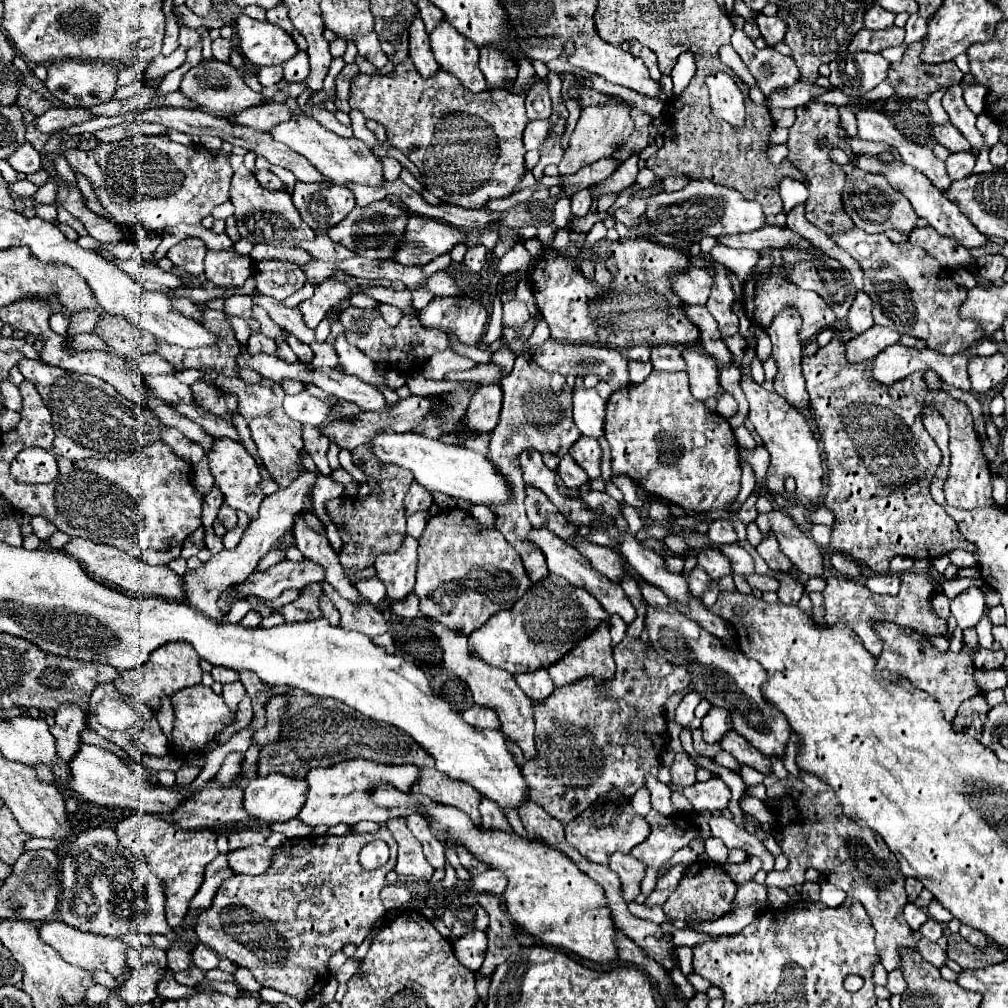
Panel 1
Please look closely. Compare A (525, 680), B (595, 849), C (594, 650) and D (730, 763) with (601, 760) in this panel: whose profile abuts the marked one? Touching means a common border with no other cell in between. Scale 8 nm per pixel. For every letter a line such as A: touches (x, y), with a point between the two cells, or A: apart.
A: touches (545, 699)
B: touches (596, 799)
C: touches (593, 677)
D: apart

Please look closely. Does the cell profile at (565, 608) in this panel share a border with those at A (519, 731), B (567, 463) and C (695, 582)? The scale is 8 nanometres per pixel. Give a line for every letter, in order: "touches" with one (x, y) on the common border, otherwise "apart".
A: touches (485, 661)
B: apart
C: apart

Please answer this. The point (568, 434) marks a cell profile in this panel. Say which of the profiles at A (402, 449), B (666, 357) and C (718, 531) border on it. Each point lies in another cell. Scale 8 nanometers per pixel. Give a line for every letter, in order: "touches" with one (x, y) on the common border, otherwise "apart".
A: touches (502, 475)
B: apart
C: apart

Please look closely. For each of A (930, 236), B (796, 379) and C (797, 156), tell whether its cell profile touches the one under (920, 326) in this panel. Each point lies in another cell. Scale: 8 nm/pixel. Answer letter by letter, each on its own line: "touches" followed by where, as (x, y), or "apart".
A: touches (924, 251)
B: apart
C: touches (841, 230)

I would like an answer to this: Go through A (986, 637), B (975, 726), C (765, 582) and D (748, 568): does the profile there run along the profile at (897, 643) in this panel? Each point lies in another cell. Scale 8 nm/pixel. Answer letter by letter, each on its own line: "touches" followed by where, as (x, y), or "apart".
A: touches (977, 637)
B: touches (962, 702)
C: apart
D: apart

